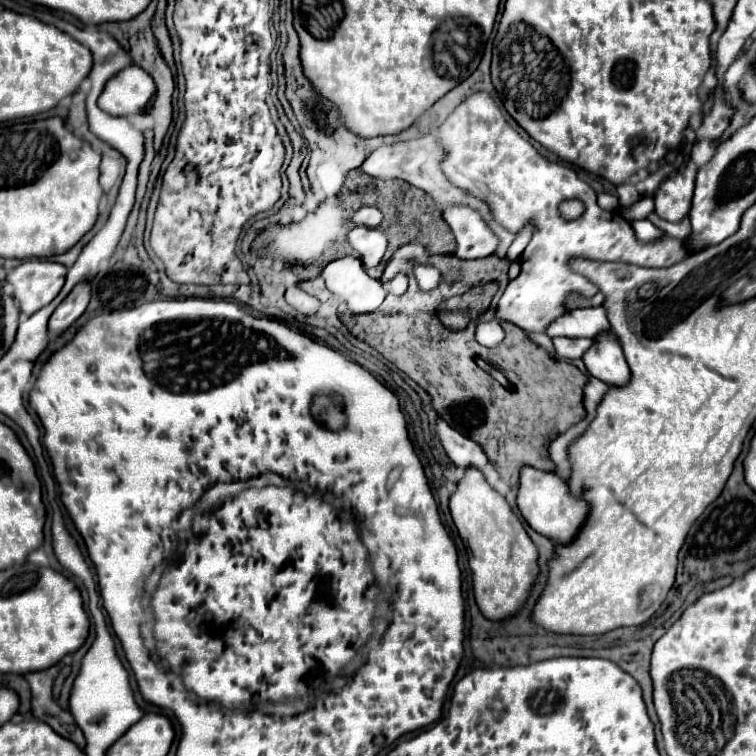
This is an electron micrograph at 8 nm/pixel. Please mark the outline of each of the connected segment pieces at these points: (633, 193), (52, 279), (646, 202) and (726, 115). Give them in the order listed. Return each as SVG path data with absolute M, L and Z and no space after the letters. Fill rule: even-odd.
M619 185L617 193L619 193L619 209L621 211L643 197L643 193L637 189L637 185Z
M25 261L15 267L7 281L15 289L15 299L25 317L49 305L65 283L65 265L51 261Z
M647 197L647 199L641 199L639 203L635 203L633 207L629 207L627 211L623 211L623 215L629 221L635 221L635 219L645 219L651 211L653 211L653 199Z
M715 97L711 113L707 117L703 117L703 123L699 127L699 139L711 139L711 141L719 139L721 133L727 129L733 111L725 103L717 103L722 100L724 101L722 98Z

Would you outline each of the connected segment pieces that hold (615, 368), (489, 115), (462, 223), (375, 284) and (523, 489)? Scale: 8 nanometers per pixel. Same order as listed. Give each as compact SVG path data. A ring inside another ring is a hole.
M613 331L595 337L595 345L583 355L583 363L591 377L605 381L609 387L625 387L631 379L621 343Z
M483 91L473 93L467 101L463 101L453 111L453 115L437 129L437 137L441 139L441 145L445 145L445 149L447 149L447 157L441 167L445 169L445 175L451 179L451 183L455 183L457 187L465 189L467 193L471 193L479 199L485 199L491 205L495 219L508 231L510 228L516 228L516 221L519 221L517 223L519 231L527 223L533 225L533 239L523 253L523 263L521 263L523 271L517 278L509 281L507 291L495 305L497 321L509 321L529 333L545 333L545 329L549 327L551 321L555 321L557 317L561 317L563 313L569 311L565 305L567 295L577 293L587 299L593 297L597 293L597 287L583 275L573 275L571 267L567 265L569 259L573 259L573 257L583 257L583 259L593 259L593 261L613 261L613 263L617 261L617 263L629 263L629 265L637 265L637 267L673 267L687 257L683 243L677 239L663 237L661 241L655 241L655 243L641 243L635 237L631 223L625 221L625 217L621 213L617 217L615 213L603 211L597 205L595 191L587 183L583 183L573 169L545 159L529 141L525 141L507 123L507 119L495 105L495 101L489 97L489 93L483 93ZM567 199L583 201L585 211L581 217L567 221L559 215L559 203L567 201Z
M449 205L443 213L443 218L449 223L457 239L457 257L477 259L489 257L497 251L499 237L491 231L489 223L473 207Z
M347 255L347 257L341 257L341 259L331 261L331 263L323 269L321 275L323 275L323 279L325 279L327 289L329 289L333 295L341 297L341 299L347 303L347 307L349 307L351 311L355 311L355 313L375 311L375 309L383 303L383 299L385 299L385 295L387 295L389 291L401 295L401 293L405 293L405 289L407 289L407 277L405 277L403 273L399 273L399 275L391 281L391 285L383 285L383 283L379 283L377 279L369 277L369 275L365 273L365 269L363 269L361 259L359 259L359 257L353 257L353 255Z
M521 469L521 483L517 493L517 505L529 523L531 529L535 529L539 535L551 539L557 547L569 545L573 537L581 531L581 525L585 525L585 517L589 515L589 503L583 497L573 497L569 493L569 483L555 473L537 471L537 469Z

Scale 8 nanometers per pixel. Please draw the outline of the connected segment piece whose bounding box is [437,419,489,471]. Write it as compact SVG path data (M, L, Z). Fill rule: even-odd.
M443 419L437 421L437 433L441 437L441 443L447 451L447 455L451 457L451 461L459 467L459 469L469 469L475 467L479 471L485 471L489 467L489 459L483 453L483 449L471 441L469 437L461 435L459 431L451 429L449 425L443 423Z

